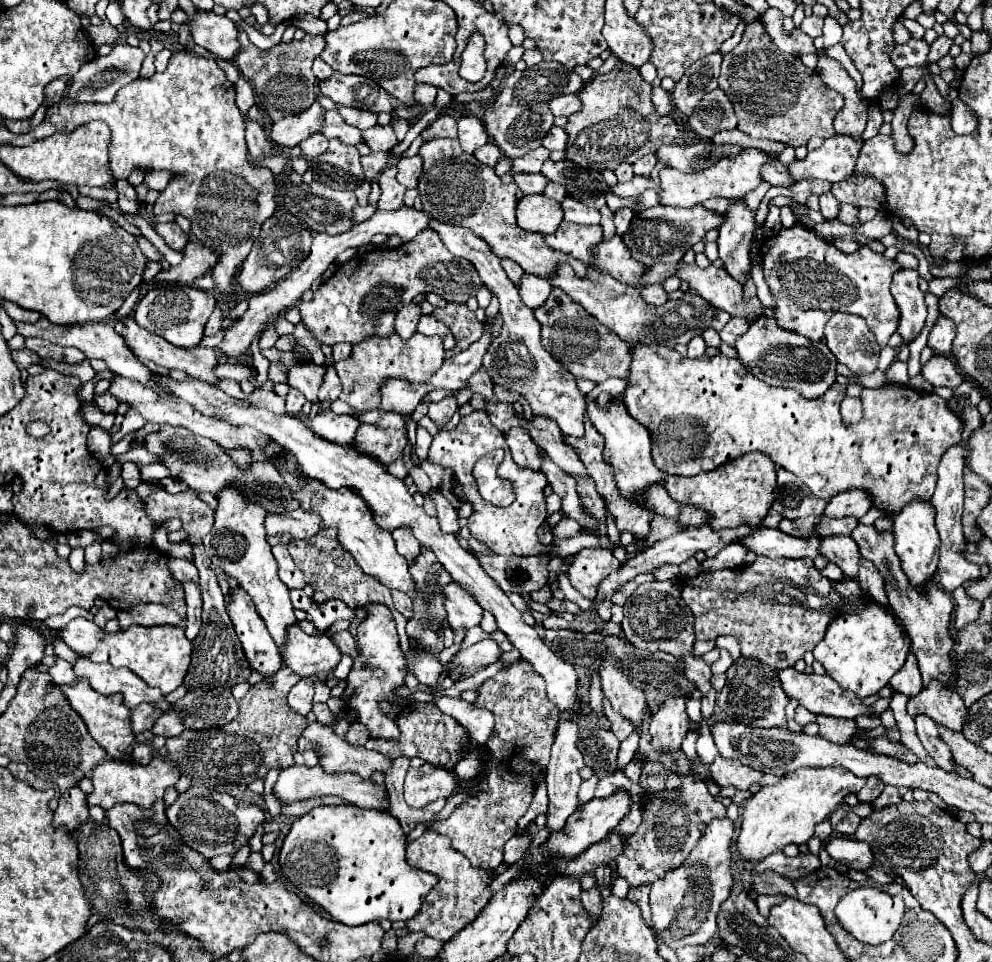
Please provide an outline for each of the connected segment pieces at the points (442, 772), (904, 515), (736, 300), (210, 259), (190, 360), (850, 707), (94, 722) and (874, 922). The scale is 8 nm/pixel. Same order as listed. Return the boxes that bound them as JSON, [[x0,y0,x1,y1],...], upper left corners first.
[[404,763,458,809],[894,499,940,587],[674,261,762,317],[154,241,218,285],[114,315,218,383],[778,667,890,719],[62,681,136,761],[836,887,906,945]]

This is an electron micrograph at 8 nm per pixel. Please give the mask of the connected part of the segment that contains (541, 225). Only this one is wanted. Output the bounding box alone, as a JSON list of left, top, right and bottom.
[516,195,562,233]

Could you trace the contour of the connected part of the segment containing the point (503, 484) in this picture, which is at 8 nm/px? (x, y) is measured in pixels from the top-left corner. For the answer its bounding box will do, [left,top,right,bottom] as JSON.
[474,449,514,507]

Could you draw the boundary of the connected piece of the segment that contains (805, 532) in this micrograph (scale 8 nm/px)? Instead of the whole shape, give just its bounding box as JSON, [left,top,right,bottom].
[778,517,818,537]

